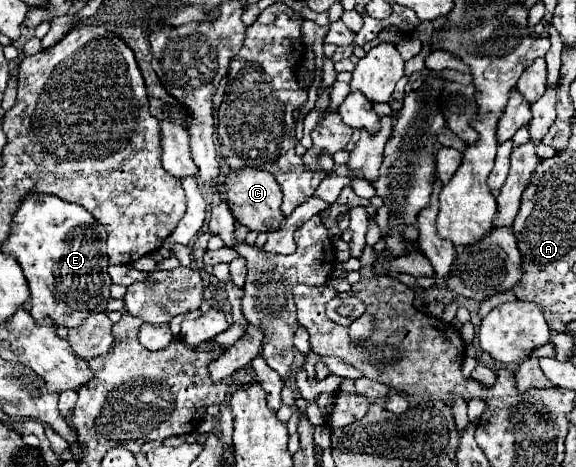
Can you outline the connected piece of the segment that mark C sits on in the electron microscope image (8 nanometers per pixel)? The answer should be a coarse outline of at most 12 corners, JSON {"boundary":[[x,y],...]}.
{"boundary":[[230,171],[220,191],[236,221],[278,231],[282,189],[272,173]]}

